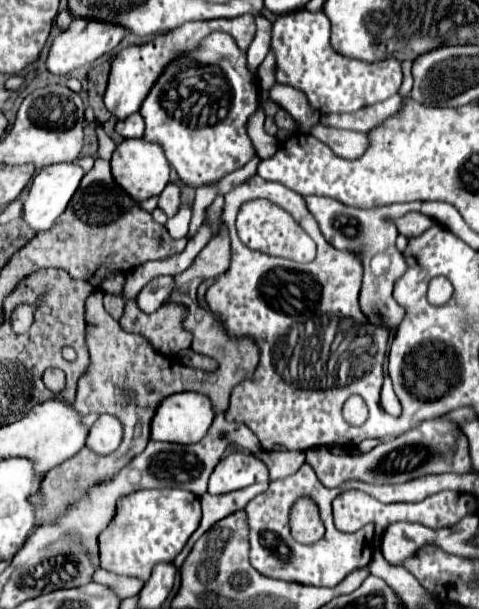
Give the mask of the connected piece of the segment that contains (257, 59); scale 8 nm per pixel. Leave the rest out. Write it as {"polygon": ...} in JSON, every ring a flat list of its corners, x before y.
{"polygon":[[255,17,257,19,257,35,253,39,253,43,247,49,247,67,249,71,255,75,257,67,263,63,265,55,269,53,271,47,271,23,265,17]]}

